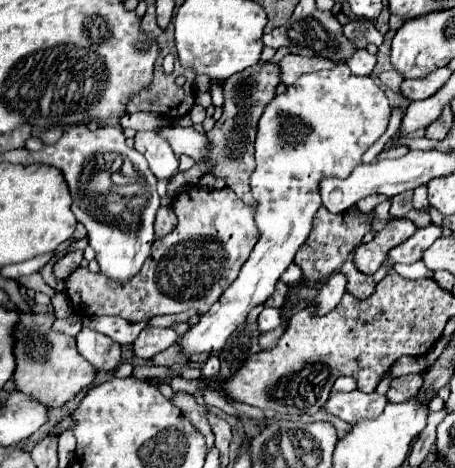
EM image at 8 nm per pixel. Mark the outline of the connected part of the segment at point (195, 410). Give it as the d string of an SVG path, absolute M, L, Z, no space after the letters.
M178 392L176 398L174 398L174 406L178 406L182 410L182 414L192 422L192 426L196 426L196 430L200 430L204 434L208 448L212 448L212 444L214 444L212 428L210 428L210 424L206 420L204 410L196 404L194 396L192 394L186 394L186 392Z

